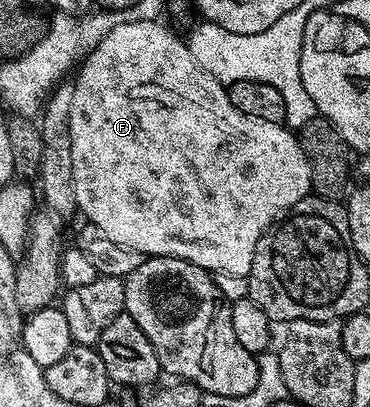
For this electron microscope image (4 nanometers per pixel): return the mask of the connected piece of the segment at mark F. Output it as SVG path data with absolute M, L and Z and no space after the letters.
M137 21L117 26L111 34L103 38L103 42L99 42L94 52L79 64L81 73L77 80L75 79L73 105L69 111L73 189L77 207L80 215L85 215L85 220L101 230L103 235L119 246L142 252L147 258L183 258L217 276L248 276L255 250L271 226L276 225L286 213L297 207L300 200L310 195L311 170L305 151L301 148L300 139L284 123L265 122L235 110L226 85L207 74L207 70L203 70L203 66L195 62L195 54L191 54L188 43L182 37L180 40L171 29L164 28L162 24L158 21Z

